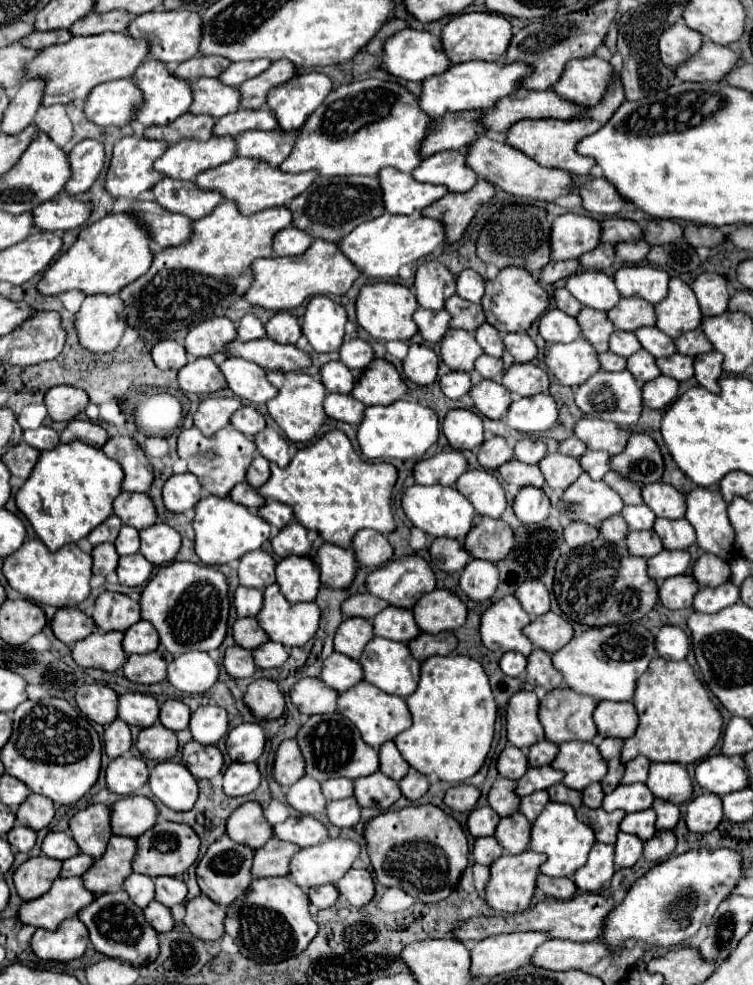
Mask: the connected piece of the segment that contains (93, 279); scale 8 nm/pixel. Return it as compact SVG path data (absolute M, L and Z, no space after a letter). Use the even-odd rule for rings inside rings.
M110 213L80 231L76 243L44 273L38 289L44 295L60 295L70 289L80 289L86 295L118 293L150 269L154 257L150 243L150 231L140 219L136 219L136 215Z

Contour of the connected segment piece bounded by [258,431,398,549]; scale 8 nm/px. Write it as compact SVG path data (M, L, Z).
M328 431L316 443L300 449L288 467L280 469L270 463L272 475L266 485L258 489L258 495L264 499L274 499L290 505L294 509L294 519L304 525L308 531L316 531L324 541L334 543L338 547L350 547L350 541L360 529L374 529L378 533L392 533L396 529L392 513L390 513L390 493L396 483L396 467L392 463L370 463L358 457L350 439L342 431Z

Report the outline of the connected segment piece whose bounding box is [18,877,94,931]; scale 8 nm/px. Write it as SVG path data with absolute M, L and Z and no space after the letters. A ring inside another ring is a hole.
M56 879L48 893L38 899L24 901L18 907L18 919L24 925L34 925L42 929L58 929L58 925L74 917L82 907L90 905L94 895L82 887L82 879Z

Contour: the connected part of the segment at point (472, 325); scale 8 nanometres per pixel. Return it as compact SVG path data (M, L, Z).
M452 295L450 299L446 299L444 309L452 315L452 321L450 321L450 327L452 329L476 331L478 325L484 321L482 307L470 303L470 301L464 301L458 295Z

